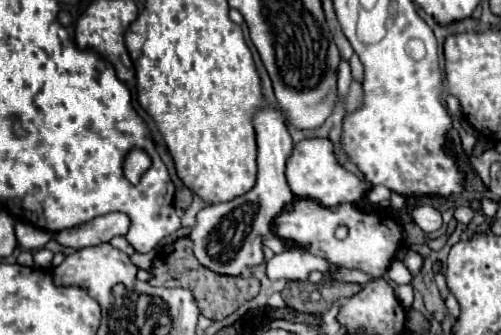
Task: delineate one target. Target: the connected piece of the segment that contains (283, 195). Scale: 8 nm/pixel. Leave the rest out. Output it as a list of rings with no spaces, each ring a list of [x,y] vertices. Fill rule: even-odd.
[[[264,105],[254,115],[254,129],[258,143],[256,185],[242,197],[202,209],[196,217],[196,225],[188,235],[194,241],[196,259],[204,267],[222,275],[242,275],[248,267],[262,263],[262,237],[270,233],[274,217],[280,215],[294,199],[284,177],[284,165],[294,145],[286,127],[286,115],[280,109]]]

